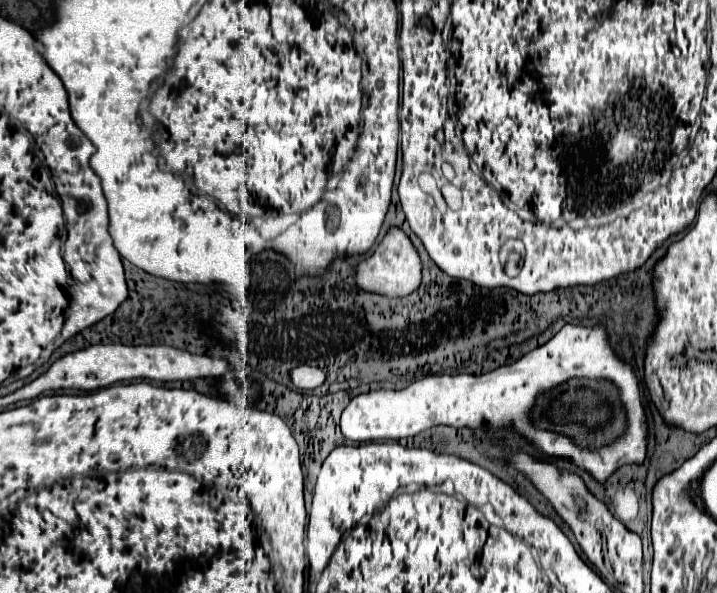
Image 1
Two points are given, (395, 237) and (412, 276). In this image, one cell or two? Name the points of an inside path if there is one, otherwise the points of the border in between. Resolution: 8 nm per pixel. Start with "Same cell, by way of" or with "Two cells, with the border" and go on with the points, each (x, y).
Same cell, by way of (411, 255)

